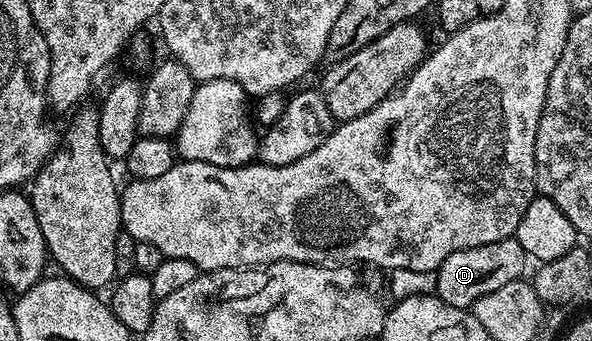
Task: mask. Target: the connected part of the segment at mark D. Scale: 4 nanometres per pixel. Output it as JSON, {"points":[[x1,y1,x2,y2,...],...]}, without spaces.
{"points":[[514,236,503,238,494,244,482,244,478,248,450,252,450,256,446,256,446,260,442,260,440,267,434,272,435,297,459,310,468,310,479,297,495,292,509,282,519,279,524,274,524,262,526,255]]}

